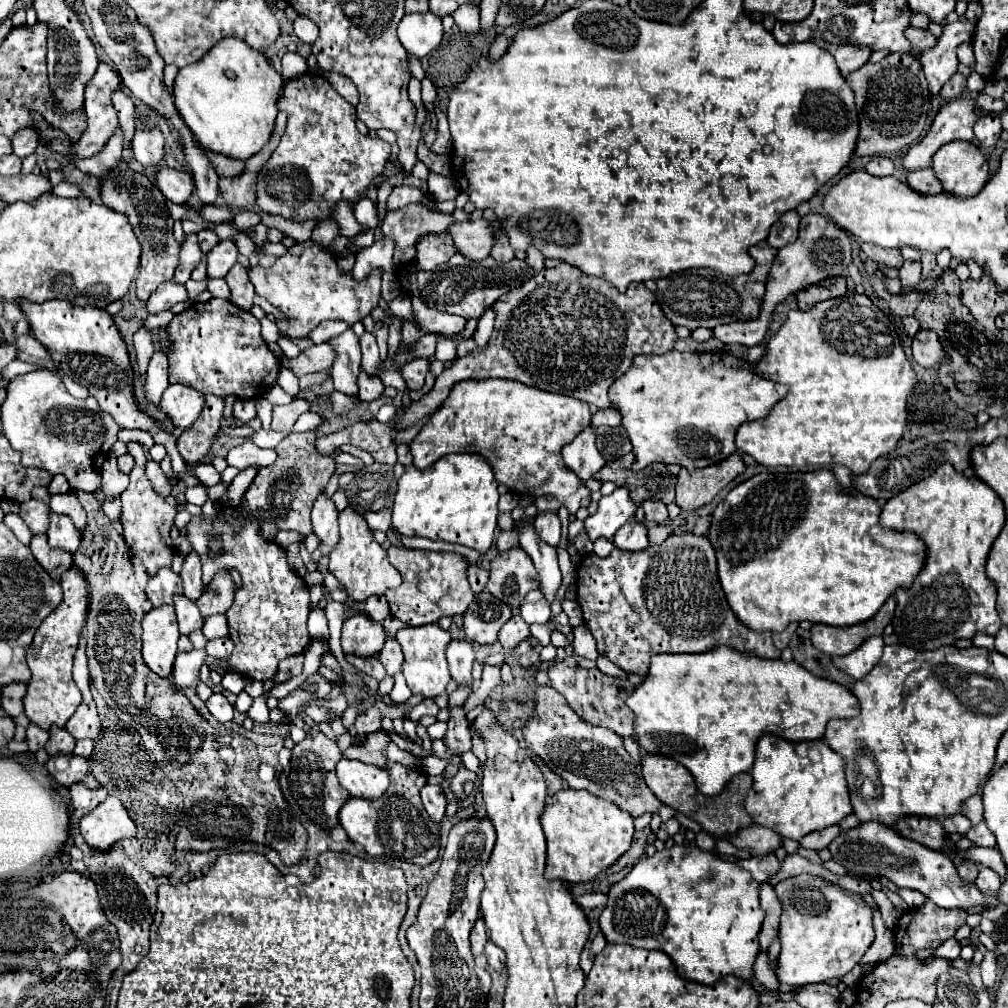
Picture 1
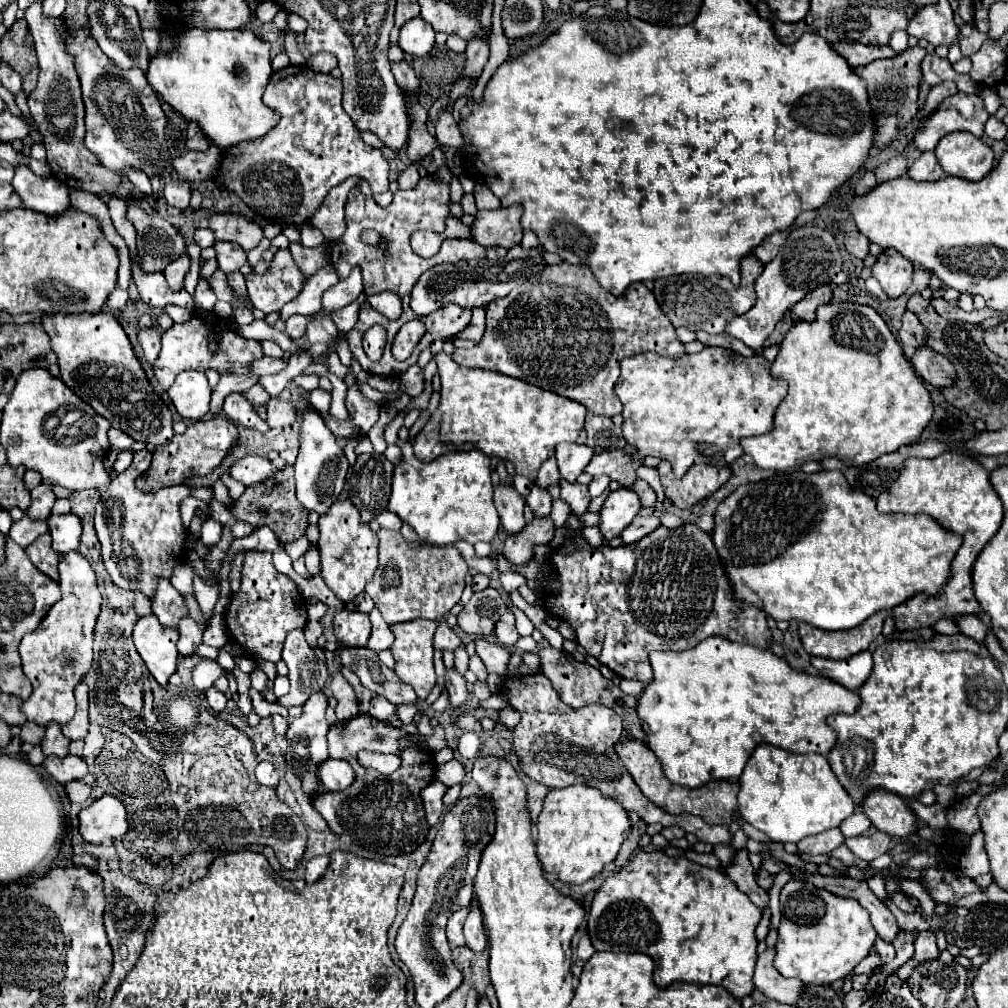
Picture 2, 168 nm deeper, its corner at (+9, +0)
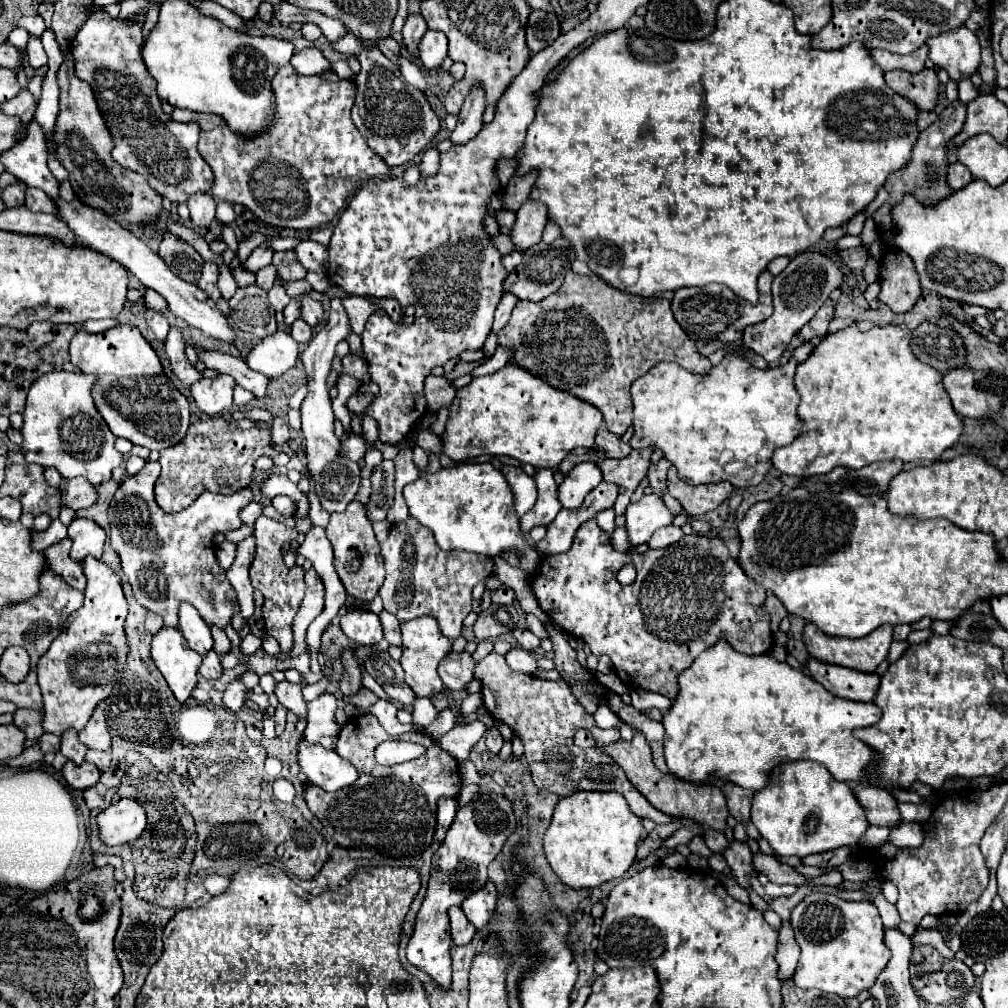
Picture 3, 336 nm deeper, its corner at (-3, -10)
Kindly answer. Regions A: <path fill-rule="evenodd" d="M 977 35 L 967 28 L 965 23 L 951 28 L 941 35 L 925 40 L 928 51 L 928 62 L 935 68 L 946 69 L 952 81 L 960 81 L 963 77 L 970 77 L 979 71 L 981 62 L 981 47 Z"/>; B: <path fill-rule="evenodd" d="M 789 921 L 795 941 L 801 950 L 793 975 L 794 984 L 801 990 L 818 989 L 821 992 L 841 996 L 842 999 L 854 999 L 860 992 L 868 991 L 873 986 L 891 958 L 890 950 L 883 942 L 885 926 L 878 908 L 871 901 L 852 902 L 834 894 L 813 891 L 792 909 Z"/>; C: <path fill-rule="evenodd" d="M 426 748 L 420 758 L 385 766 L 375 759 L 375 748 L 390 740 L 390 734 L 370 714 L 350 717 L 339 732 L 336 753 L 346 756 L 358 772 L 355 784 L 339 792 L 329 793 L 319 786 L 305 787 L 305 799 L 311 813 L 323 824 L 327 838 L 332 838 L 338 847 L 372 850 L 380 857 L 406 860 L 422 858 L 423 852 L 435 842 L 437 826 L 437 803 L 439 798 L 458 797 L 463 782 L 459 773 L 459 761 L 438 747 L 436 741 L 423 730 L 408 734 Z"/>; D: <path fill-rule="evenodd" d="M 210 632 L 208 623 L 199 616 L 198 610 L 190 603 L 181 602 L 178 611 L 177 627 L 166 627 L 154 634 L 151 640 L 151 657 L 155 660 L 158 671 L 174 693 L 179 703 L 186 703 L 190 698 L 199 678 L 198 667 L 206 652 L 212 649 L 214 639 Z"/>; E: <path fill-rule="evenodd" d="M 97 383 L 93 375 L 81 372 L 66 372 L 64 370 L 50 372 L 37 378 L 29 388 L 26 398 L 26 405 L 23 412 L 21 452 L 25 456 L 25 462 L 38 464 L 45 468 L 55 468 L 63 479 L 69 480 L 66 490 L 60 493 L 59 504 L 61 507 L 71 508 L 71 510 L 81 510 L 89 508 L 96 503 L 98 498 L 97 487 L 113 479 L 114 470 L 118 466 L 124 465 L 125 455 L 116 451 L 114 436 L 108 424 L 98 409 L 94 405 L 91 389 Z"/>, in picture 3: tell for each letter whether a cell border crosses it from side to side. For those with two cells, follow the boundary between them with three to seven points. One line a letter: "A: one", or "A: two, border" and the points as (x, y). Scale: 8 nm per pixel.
A: one
B: one
C: one
D: two, border (177, 627), (185, 641), (202, 657)
E: two, border (69, 480), (72, 477), (84, 476), (96, 487)

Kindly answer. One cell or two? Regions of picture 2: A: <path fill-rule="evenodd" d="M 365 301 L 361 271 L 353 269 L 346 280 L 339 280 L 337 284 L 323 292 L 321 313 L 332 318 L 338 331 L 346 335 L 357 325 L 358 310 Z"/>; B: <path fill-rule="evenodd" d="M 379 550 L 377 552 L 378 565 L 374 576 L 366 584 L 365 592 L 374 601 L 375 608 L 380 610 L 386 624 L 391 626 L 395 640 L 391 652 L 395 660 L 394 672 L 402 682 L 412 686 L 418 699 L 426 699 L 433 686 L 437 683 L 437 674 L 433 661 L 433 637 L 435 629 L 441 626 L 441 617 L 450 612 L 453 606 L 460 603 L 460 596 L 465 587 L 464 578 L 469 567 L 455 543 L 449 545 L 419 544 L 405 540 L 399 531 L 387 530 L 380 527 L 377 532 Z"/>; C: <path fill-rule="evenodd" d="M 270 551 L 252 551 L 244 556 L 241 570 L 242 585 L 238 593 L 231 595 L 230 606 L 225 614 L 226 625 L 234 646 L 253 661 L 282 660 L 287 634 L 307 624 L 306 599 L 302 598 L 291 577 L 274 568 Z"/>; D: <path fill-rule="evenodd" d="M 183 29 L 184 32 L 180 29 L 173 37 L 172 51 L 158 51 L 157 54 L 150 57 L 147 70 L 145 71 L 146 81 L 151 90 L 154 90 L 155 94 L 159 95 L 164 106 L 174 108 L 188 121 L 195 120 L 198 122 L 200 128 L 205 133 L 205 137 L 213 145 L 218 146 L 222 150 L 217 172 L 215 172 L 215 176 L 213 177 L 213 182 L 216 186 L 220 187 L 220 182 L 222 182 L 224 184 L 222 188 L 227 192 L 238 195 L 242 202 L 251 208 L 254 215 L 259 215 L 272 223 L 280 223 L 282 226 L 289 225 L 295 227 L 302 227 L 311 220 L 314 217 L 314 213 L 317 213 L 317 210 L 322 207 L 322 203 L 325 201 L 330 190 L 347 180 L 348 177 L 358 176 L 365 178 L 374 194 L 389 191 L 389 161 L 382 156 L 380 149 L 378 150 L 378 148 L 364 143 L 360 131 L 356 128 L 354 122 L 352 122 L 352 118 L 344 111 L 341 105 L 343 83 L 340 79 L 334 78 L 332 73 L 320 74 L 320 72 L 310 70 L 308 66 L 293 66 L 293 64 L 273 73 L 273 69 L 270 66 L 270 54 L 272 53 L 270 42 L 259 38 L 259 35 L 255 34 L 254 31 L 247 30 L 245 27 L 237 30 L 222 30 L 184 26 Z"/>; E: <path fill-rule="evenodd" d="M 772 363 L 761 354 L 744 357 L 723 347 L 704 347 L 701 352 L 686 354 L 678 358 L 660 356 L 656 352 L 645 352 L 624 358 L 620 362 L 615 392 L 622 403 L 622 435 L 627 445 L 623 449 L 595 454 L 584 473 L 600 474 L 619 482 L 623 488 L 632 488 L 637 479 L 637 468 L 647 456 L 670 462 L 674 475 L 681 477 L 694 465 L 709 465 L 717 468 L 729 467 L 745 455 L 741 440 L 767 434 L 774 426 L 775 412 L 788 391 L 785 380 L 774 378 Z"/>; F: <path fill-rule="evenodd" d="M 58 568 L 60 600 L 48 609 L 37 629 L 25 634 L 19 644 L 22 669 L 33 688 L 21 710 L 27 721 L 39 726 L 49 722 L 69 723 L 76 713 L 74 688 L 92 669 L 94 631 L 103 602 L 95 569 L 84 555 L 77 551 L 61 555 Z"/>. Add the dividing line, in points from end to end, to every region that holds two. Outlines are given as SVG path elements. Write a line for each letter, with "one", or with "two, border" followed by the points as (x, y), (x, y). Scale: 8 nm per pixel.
A: two, border (362, 292), (354, 301), (333, 312), (323, 309)
B: two, border (439, 620), (416, 618), (409, 621), (399, 621), (391, 626)
C: one
D: two, border (273, 73), (261, 100), (279, 114), (279, 121), (264, 135), (238, 141), (222, 150)
E: two, border (627, 445), (630, 444), (634, 448), (632, 455), (641, 462)
F: one

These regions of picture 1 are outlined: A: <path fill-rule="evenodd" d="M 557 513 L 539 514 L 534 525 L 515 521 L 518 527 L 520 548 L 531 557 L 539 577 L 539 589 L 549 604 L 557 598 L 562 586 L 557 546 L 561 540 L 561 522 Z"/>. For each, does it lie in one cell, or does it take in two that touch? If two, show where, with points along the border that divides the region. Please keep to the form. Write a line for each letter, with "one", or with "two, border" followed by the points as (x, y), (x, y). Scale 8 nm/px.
A: two, border (534, 525), (536, 535), (546, 544), (556, 548)

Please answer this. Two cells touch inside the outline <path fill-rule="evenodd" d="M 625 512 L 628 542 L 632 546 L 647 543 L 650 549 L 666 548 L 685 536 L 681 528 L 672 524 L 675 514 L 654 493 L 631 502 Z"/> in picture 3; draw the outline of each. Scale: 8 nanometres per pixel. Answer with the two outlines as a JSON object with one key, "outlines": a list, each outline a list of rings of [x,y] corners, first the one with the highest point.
{"outlines":[[[[652,493],[631,502],[625,511],[625,527],[628,542],[640,546],[654,535],[659,528],[672,524],[675,514],[670,512],[660,497]]],[[[669,524],[654,532],[654,535],[647,540],[647,545],[650,546],[650,549],[666,548],[677,543],[684,536],[681,528]]]]}

